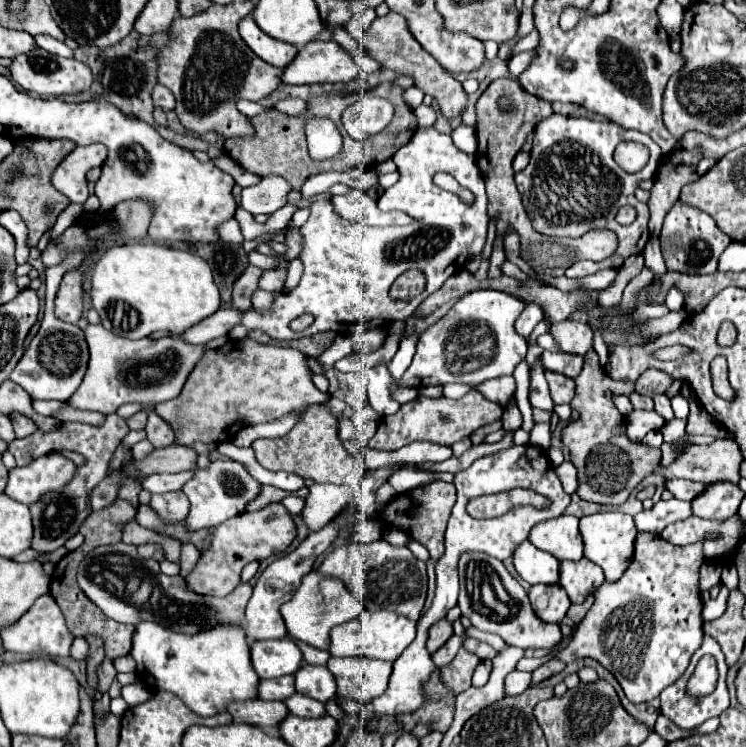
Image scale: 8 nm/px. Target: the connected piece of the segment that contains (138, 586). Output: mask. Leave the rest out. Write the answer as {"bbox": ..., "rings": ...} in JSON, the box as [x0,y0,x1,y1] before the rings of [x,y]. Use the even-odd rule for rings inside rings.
{"bbox":[76,541,252,635],"rings":[[[122,541],[114,545],[96,547],[92,553],[88,553],[78,567],[76,579],[84,595],[92,603],[96,603],[106,617],[118,623],[138,625],[140,621],[156,621],[162,627],[190,635],[204,631],[204,625],[240,625],[244,621],[244,607],[252,595],[252,587],[248,583],[240,583],[226,597],[204,597],[190,593],[180,575],[168,577],[160,573],[158,563],[154,559],[142,559],[136,553],[134,545],[126,545]]]}

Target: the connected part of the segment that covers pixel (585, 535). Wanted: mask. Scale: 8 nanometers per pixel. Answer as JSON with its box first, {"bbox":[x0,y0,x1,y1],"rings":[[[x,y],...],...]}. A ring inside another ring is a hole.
{"bbox":[580,511,636,583],"rings":[[[620,511],[586,515],[580,519],[580,535],[584,539],[584,557],[604,569],[606,581],[610,583],[618,581],[634,557],[634,539],[636,539],[634,519]]]}

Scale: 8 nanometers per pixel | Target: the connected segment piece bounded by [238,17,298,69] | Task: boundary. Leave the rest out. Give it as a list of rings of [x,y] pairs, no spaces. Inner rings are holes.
[[[244,17],[240,23],[238,23],[238,33],[240,37],[244,39],[244,43],[260,57],[264,59],[266,63],[274,65],[274,67],[280,67],[284,69],[298,53],[298,49],[290,43],[284,43],[284,41],[278,41],[270,35],[266,35],[252,17]]]

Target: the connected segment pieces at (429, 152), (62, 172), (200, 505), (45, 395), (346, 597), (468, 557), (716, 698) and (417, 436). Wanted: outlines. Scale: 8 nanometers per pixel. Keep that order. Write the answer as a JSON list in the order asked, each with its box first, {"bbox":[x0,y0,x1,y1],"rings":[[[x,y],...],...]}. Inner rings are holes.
[{"bbox":[228,127,488,341],"rings":[[[430,127],[418,129],[414,137],[396,151],[392,161],[400,171],[400,179],[378,197],[378,207],[382,211],[400,209],[410,215],[414,223],[404,227],[360,225],[342,219],[330,199],[318,197],[310,207],[308,221],[300,227],[304,237],[304,249],[300,253],[304,271],[300,283],[290,293],[274,293],[270,311],[258,313],[254,307],[244,311],[238,327],[228,335],[230,339],[244,339],[252,329],[262,329],[278,341],[308,337],[322,331],[346,332],[349,336],[355,324],[370,328],[408,319],[430,293],[466,265],[470,255],[482,253],[488,233],[488,198],[484,178],[476,167],[476,156],[460,153],[450,135],[442,135]],[[438,171],[454,175],[456,181],[474,195],[474,201],[464,203],[456,193],[436,187],[432,177]],[[408,269],[426,273],[426,289],[410,301],[392,299],[388,295],[390,285]],[[304,313],[312,313],[314,323],[302,333],[294,333],[288,325]]]},{"bbox":[52,143,106,203],"rings":[[[100,143],[88,145],[88,147],[74,147],[72,153],[66,155],[66,159],[58,165],[58,169],[52,175],[54,187],[64,193],[72,203],[84,203],[88,199],[88,187],[86,187],[86,173],[92,167],[100,167],[106,159],[106,147]]]},{"bbox":[182,459,262,531],"rings":[[[216,459],[206,469],[196,469],[192,479],[182,487],[190,499],[190,513],[184,521],[186,531],[208,529],[224,523],[226,519],[238,517],[246,511],[246,505],[258,497],[262,485],[248,473],[248,469],[232,459]]]},{"bbox":[10,251,88,401],"rings":[[[70,251],[60,265],[54,265],[50,269],[46,269],[46,313],[44,313],[44,321],[40,325],[40,331],[38,335],[30,341],[24,357],[18,361],[16,369],[12,371],[10,375],[10,381],[18,383],[22,389],[26,389],[26,393],[32,397],[32,399],[44,399],[44,401],[68,401],[70,395],[78,389],[78,385],[82,383],[84,379],[84,373],[86,373],[86,367],[88,367],[88,345],[84,341],[84,333],[80,327],[76,325],[70,325],[70,323],[64,323],[60,319],[54,317],[54,297],[56,297],[56,291],[60,287],[60,281],[62,277],[70,271],[70,269],[76,269],[80,263],[84,261],[84,251]]]},{"bbox":[280,571,362,649],"rings":[[[310,571],[308,575],[304,575],[304,579],[302,579],[298,591],[292,595],[292,599],[282,605],[280,613],[286,621],[286,629],[292,639],[304,641],[316,649],[328,649],[330,629],[340,623],[356,619],[362,613],[362,603],[358,599],[354,599],[354,595],[350,595],[350,591],[346,589],[346,585],[340,579],[318,575],[318,571]]]},{"bbox":[458,553,562,649],"rings":[[[464,553],[464,555],[460,557],[458,571],[460,571],[460,595],[458,595],[458,607],[460,607],[462,615],[468,617],[470,623],[472,623],[474,627],[478,627],[478,629],[482,629],[482,631],[496,633],[496,635],[500,635],[508,645],[522,647],[522,649],[532,649],[532,647],[534,647],[534,649],[538,649],[538,647],[554,647],[556,643],[562,641],[562,631],[560,631],[560,627],[558,627],[556,623],[542,623],[542,621],[534,615],[526,591],[524,591],[524,589],[520,587],[520,583],[506,571],[506,567],[502,565],[502,561],[498,561],[498,559],[494,559],[494,557],[486,555],[486,553]],[[476,561],[484,561],[484,563],[488,563],[488,565],[498,573],[498,577],[500,577],[504,589],[506,589],[508,595],[514,599],[514,603],[520,605],[518,613],[516,613],[512,619],[508,619],[508,621],[500,621],[500,623],[498,623],[498,621],[492,621],[492,619],[480,615],[480,613],[472,607],[472,591],[470,591],[468,587],[470,587],[470,581],[472,581],[472,577],[474,577],[474,563],[476,563]]]},{"bbox":[660,635,730,729],"rings":[[[704,635],[704,641],[702,641],[700,649],[694,653],[694,657],[692,657],[692,661],[690,661],[686,673],[684,673],[676,683],[668,685],[668,687],[660,693],[660,703],[662,703],[662,705],[660,705],[660,713],[666,715],[668,719],[672,719],[672,721],[674,721],[678,727],[682,727],[682,729],[692,729],[692,727],[698,727],[700,723],[704,723],[704,721],[710,719],[710,717],[718,717],[718,715],[720,715],[722,711],[726,711],[728,705],[730,705],[730,697],[728,697],[728,689],[726,689],[726,671],[728,671],[728,665],[726,665],[726,661],[724,661],[724,655],[722,655],[722,651],[720,651],[720,645],[718,645],[710,635]],[[706,653],[710,653],[710,655],[716,657],[716,663],[718,663],[718,685],[716,685],[714,693],[710,693],[710,695],[706,695],[706,697],[702,697],[702,699],[692,699],[692,697],[686,695],[686,683],[688,683],[690,673],[694,671],[694,667],[696,667],[696,663],[698,663],[698,659],[700,659],[702,655],[706,655]]]},{"bbox":[368,391,504,451],"rings":[[[468,391],[460,399],[418,397],[410,403],[404,403],[394,415],[386,415],[386,417],[380,419],[378,431],[370,439],[368,447],[380,449],[380,451],[396,451],[396,449],[400,449],[408,443],[414,443],[414,441],[430,441],[430,443],[438,443],[438,445],[452,445],[452,443],[460,441],[462,437],[470,437],[478,427],[500,419],[502,413],[504,413],[504,407],[488,401],[478,391]]]}]

